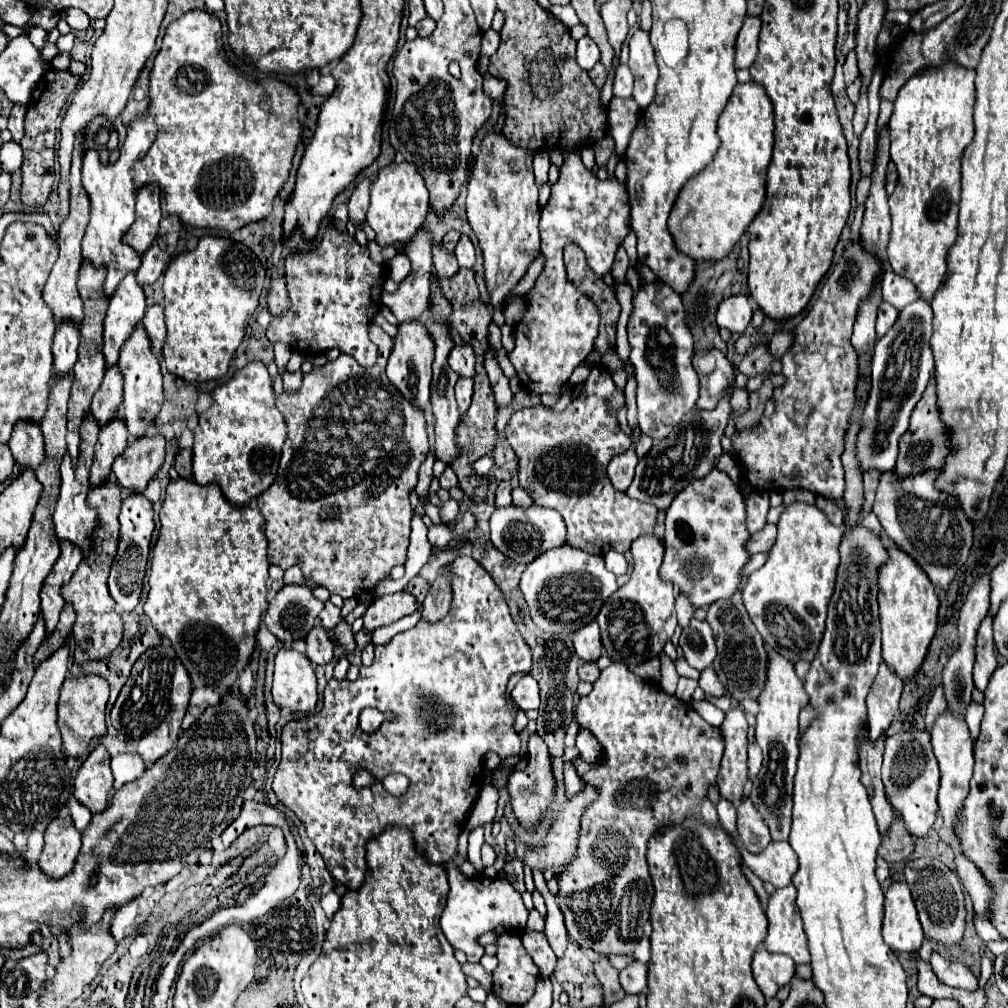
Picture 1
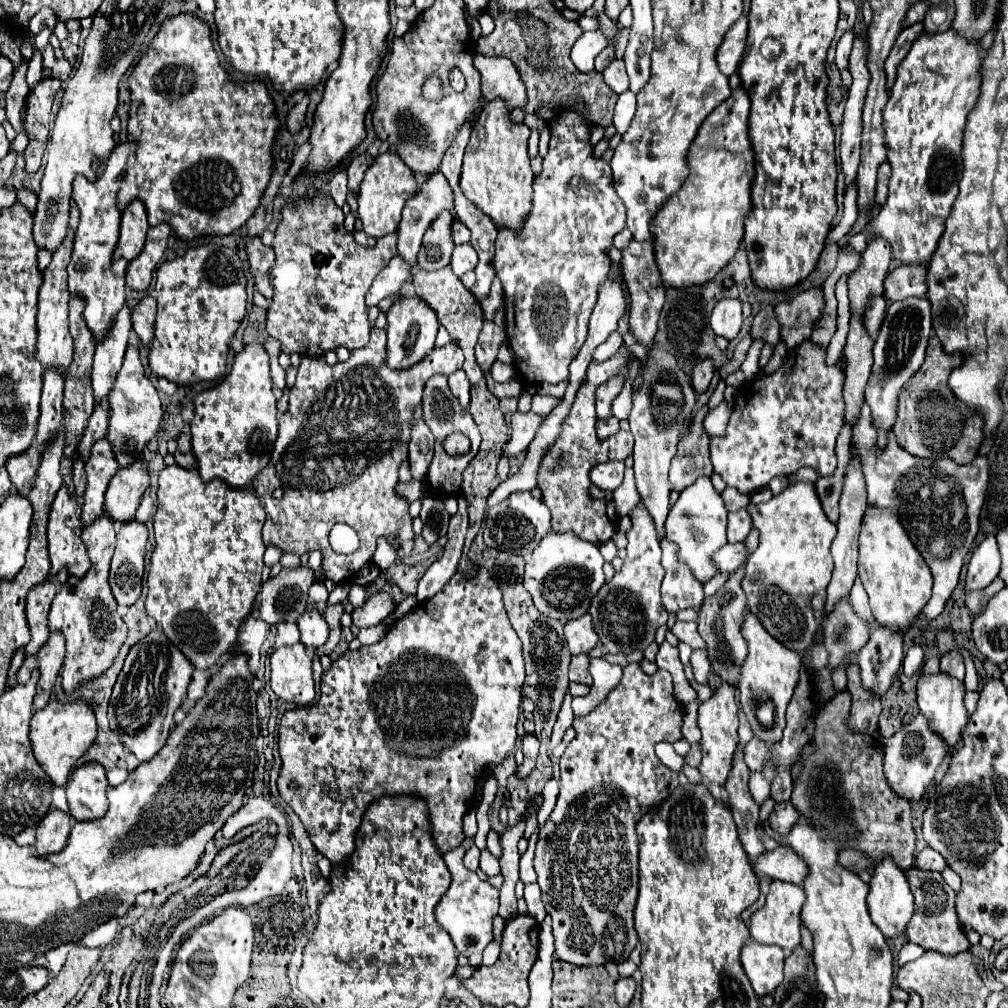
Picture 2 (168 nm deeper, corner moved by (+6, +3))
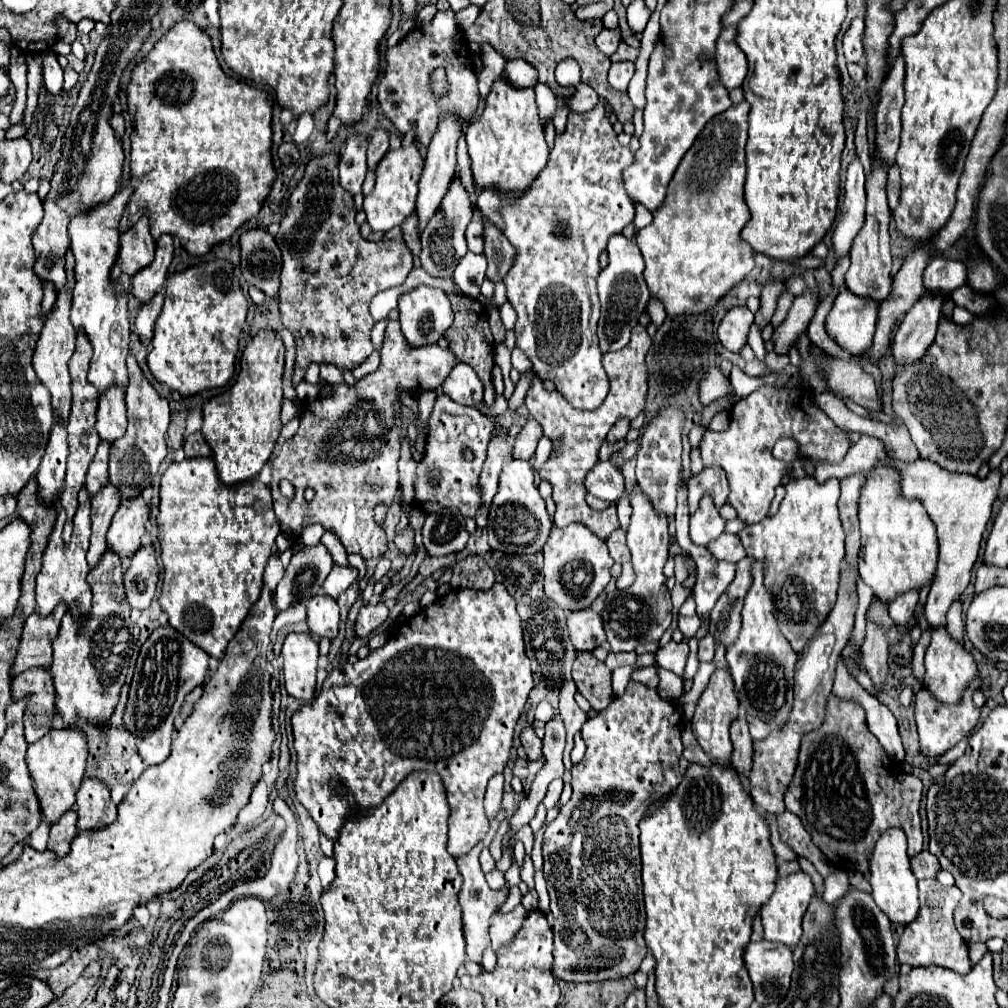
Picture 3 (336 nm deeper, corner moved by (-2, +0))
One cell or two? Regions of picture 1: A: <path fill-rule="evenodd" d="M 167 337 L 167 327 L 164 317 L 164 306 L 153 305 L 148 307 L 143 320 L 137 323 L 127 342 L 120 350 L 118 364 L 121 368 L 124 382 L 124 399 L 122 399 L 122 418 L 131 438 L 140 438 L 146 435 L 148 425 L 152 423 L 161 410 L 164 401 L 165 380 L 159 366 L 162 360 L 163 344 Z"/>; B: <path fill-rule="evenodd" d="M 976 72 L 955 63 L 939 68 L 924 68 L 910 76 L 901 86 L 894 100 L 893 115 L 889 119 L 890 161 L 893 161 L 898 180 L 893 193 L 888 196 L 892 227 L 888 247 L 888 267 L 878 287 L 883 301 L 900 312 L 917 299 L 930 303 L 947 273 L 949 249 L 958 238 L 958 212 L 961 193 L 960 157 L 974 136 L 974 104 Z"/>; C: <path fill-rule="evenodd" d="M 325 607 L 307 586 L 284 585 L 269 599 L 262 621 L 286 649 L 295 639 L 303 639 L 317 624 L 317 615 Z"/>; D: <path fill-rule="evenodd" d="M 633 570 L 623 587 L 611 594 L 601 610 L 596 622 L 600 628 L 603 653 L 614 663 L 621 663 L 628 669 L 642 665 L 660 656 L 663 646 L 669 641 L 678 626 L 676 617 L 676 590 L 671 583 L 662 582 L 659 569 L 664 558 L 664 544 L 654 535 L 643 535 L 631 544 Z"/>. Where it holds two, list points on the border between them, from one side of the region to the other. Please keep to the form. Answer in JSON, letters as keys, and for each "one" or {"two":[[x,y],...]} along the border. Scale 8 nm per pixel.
{"A":{"two":[[140,321],[149,339],[151,351],[159,360]]},"B":{"two":[[888,266],[896,274],[904,276],[915,287],[920,297]]},"C":"one","D":"one"}

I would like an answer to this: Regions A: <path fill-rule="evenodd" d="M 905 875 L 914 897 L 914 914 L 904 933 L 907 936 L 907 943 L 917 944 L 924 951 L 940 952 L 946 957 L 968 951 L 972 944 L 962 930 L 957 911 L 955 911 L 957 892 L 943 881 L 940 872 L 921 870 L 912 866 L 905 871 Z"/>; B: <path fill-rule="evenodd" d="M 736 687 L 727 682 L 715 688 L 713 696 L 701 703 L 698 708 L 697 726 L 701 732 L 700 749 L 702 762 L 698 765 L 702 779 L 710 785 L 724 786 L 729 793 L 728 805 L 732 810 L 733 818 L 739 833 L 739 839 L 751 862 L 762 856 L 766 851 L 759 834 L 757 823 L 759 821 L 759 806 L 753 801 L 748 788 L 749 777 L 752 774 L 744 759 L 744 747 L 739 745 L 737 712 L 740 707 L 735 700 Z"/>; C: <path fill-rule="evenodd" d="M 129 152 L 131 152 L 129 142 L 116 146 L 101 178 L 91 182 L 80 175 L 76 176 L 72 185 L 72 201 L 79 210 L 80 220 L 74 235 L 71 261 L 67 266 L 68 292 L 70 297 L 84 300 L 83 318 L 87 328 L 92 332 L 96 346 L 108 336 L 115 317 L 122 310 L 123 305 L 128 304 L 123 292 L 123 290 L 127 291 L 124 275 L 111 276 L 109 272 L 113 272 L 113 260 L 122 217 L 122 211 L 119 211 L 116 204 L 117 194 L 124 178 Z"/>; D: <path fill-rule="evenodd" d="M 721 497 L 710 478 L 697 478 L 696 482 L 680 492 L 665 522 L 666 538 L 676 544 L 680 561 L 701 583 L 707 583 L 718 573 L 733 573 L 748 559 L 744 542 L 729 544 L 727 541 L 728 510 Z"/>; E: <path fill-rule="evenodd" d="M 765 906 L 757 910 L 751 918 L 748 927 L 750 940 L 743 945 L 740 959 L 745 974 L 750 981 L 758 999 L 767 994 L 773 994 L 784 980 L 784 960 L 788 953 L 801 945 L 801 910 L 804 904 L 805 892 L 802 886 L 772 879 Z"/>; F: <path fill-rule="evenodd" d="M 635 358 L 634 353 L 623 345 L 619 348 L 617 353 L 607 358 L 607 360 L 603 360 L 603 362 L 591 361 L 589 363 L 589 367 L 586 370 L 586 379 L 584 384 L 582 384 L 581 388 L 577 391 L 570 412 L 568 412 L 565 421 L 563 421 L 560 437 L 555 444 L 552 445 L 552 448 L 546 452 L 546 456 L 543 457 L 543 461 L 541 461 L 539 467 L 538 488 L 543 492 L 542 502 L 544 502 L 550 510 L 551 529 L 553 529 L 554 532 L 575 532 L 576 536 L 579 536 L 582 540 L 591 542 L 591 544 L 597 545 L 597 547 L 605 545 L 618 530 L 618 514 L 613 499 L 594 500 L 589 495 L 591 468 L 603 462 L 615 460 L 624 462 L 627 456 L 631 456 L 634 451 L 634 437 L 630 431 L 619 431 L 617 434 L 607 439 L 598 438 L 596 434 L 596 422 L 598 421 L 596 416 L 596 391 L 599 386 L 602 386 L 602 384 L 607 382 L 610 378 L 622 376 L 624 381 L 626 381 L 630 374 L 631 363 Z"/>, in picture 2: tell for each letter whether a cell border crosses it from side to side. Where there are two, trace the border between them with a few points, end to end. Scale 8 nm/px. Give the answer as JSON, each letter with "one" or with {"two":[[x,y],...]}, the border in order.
{"A":"one","B":{"two":[[738,745],[734,749],[730,770],[724,785]]},"C":"one","D":{"two":[[728,543],[721,546],[711,556],[714,570],[717,573]]},"E":{"two":[[750,940],[778,945],[787,953]]},"F":"one"}

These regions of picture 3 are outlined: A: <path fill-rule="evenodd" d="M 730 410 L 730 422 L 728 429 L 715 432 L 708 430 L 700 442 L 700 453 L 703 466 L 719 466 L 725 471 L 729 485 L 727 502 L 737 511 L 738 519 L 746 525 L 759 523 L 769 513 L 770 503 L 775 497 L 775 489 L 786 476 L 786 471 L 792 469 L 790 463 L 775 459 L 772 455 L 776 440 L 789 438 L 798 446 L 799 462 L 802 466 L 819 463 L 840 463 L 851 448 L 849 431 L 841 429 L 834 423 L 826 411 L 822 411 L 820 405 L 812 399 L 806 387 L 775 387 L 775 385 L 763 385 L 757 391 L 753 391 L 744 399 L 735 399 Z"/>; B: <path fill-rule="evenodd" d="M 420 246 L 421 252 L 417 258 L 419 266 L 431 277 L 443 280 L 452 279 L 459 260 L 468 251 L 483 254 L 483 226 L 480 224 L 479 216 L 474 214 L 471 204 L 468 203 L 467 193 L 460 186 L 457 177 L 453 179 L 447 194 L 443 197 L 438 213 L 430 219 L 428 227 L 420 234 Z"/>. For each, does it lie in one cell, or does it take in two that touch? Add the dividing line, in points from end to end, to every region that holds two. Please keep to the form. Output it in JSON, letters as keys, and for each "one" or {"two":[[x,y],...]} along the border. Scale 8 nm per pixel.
{"A":"one","B":{"two":[[474,214],[470,218],[464,233],[468,250]]}}

